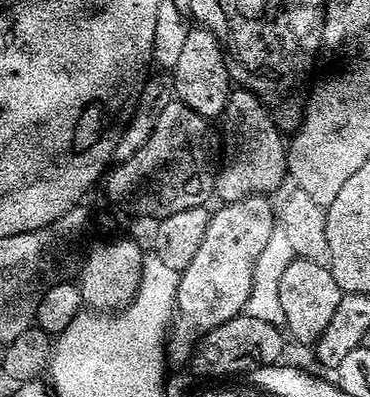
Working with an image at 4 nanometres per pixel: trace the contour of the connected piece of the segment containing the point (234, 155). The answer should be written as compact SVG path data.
M231 90L226 119L226 148L220 151L220 166L214 177L214 189L222 203L240 201L253 195L269 196L282 182L287 182L287 140L274 123L274 116L251 91Z

